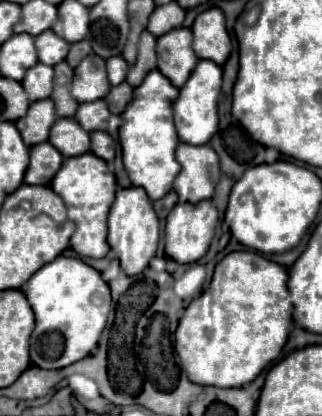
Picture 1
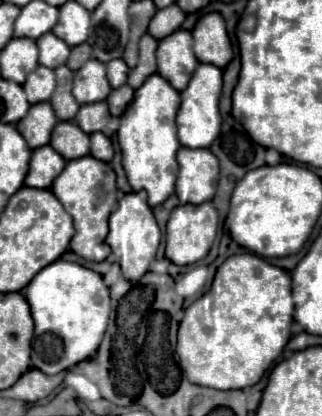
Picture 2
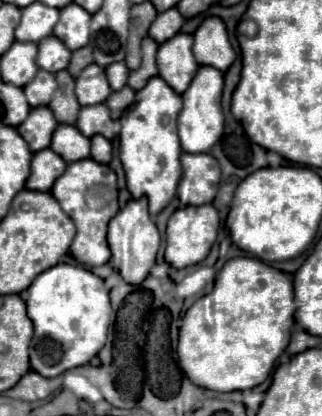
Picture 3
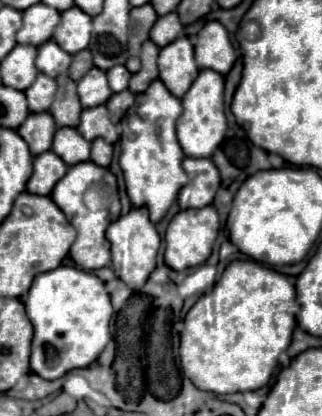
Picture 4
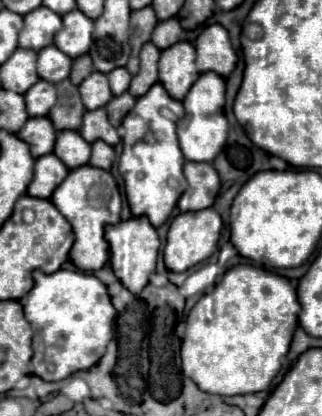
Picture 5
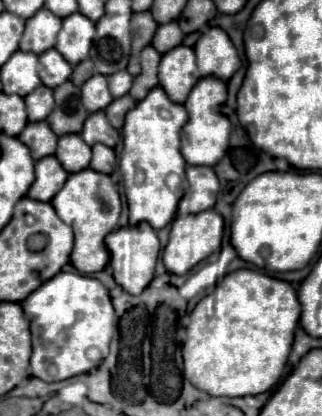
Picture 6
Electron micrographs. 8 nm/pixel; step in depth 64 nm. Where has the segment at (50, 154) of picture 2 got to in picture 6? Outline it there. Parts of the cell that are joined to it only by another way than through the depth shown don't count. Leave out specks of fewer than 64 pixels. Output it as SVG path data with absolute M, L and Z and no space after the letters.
M46 156L44 160L36 162L36 180L30 186L28 196L32 200L50 202L52 196L56 196L56 192L64 186L66 178L68 178L68 172L60 168L60 162L56 160L56 156Z

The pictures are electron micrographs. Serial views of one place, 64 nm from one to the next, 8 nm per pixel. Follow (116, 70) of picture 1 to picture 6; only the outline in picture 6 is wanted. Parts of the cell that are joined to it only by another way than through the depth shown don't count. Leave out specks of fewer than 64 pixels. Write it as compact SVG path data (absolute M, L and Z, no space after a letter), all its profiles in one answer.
M124 70L124 72L114 72L112 76L108 76L108 86L114 98L120 98L124 94L128 94L128 90L132 88L132 76Z

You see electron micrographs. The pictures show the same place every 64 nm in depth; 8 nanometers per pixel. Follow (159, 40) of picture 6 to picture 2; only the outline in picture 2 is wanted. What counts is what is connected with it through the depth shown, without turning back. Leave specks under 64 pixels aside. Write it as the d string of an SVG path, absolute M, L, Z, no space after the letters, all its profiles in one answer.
M172 4L172 8L162 8L152 18L152 24L148 26L148 34L154 36L156 40L162 40L162 38L170 36L172 32L176 32L182 26L184 18L186 18L184 12L180 12L180 8L176 8L176 4Z

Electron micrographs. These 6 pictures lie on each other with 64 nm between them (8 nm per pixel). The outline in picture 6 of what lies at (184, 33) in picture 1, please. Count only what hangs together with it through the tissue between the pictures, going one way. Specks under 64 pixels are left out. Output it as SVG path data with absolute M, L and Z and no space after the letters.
M176 46L172 48L172 52L162 54L160 86L164 88L164 92L172 102L184 104L196 82L198 82L198 68L192 48Z

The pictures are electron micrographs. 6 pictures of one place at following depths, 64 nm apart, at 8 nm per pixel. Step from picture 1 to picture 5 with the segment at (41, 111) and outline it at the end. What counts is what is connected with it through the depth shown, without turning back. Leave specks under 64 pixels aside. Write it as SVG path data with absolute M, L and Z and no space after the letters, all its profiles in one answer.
M46 116L36 120L28 118L24 128L18 132L18 138L30 146L30 152L34 158L40 158L52 152L56 144L56 130L52 128L52 122Z

